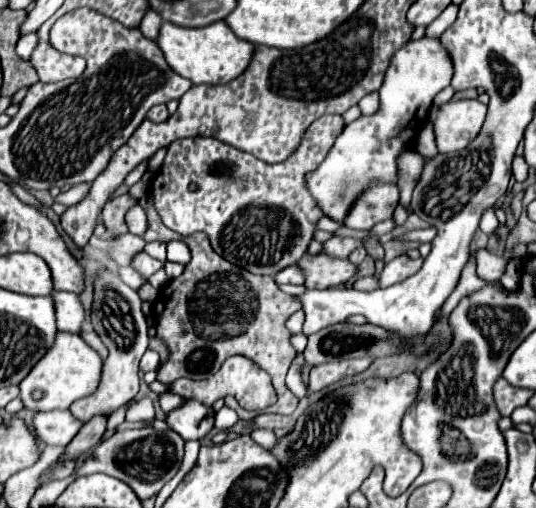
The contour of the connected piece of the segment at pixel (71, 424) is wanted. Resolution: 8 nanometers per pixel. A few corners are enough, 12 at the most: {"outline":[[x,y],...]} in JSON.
{"outline":[[69,410],[39,412],[33,420],[45,446],[67,446],[83,422]]}

